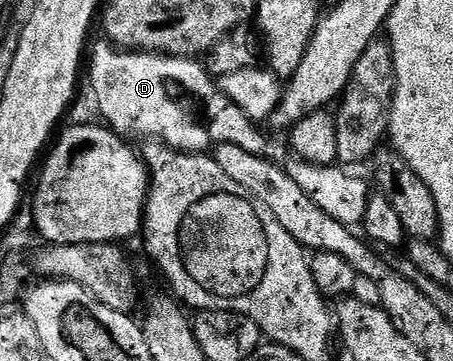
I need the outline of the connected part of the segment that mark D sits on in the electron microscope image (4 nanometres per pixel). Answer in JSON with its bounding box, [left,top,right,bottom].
[88,41,371,225]

